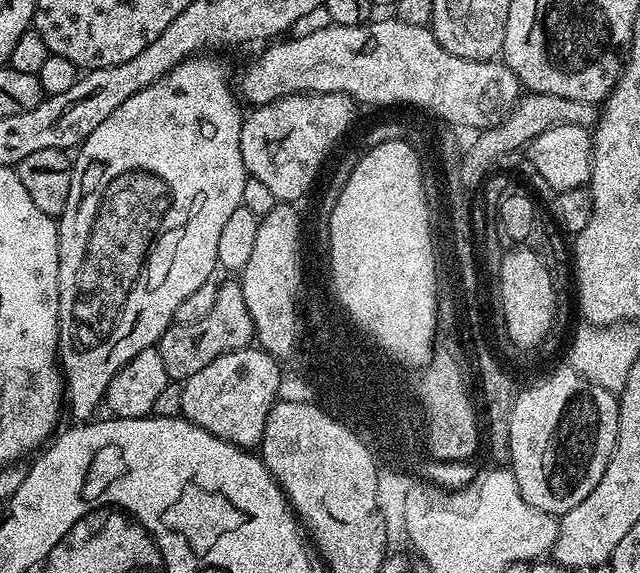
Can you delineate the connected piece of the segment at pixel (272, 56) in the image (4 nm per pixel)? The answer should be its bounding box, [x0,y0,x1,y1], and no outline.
[238,17,522,129]

